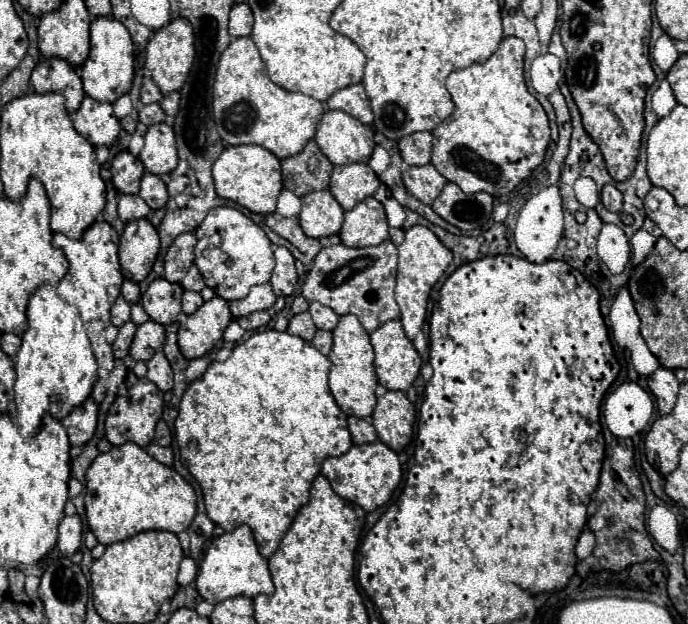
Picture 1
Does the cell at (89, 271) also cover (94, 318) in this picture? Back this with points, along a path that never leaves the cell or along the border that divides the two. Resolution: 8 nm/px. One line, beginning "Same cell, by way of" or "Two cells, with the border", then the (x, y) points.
Same cell, by way of (102, 309)

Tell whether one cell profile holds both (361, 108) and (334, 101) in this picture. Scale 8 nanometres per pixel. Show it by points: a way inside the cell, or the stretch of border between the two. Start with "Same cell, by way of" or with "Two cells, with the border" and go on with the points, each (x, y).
Same cell, by way of (353, 97)

